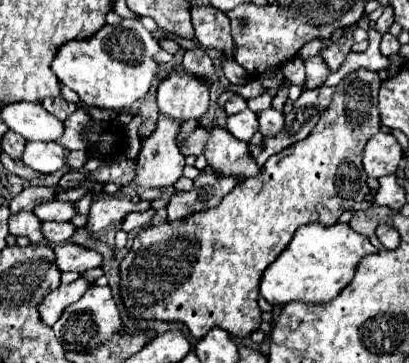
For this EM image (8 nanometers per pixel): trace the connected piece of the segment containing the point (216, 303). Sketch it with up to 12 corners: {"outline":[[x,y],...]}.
{"outline":[[376,71],[220,205],[142,229],[126,311],[248,337],[300,225],[370,193]]}

